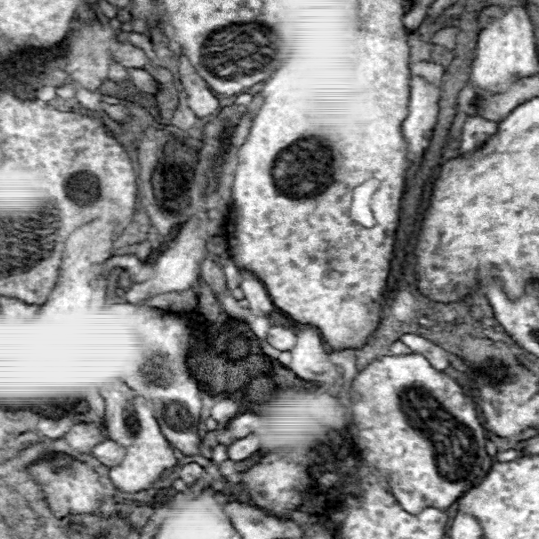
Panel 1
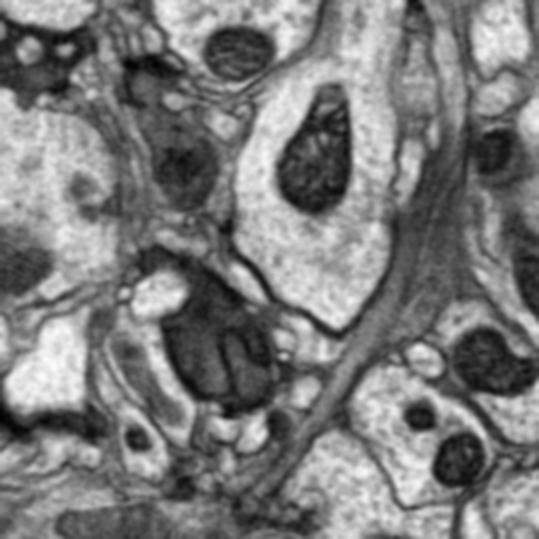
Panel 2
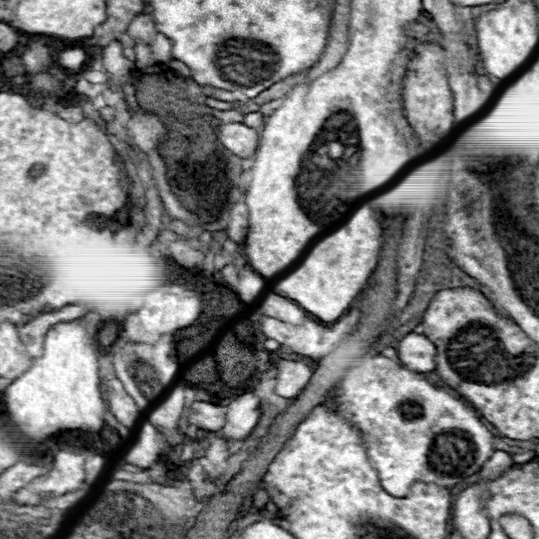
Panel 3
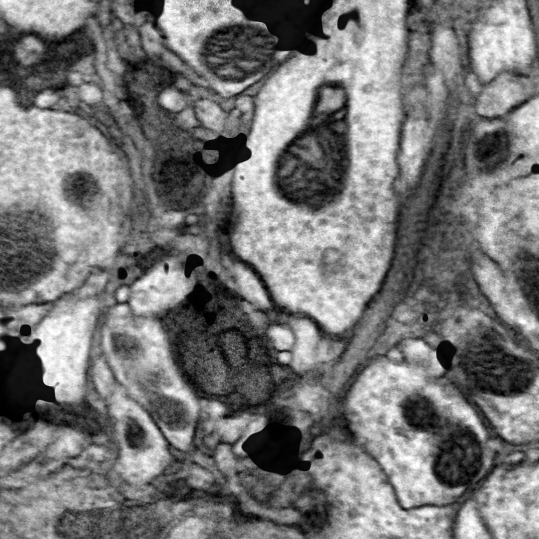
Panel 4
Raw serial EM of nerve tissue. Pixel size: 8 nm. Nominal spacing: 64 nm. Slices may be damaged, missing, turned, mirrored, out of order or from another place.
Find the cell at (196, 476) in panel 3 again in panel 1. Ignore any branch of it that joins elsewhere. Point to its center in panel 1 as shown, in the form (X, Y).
(191, 473)

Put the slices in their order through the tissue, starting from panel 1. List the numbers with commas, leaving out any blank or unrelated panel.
1, 4, 2, 3

